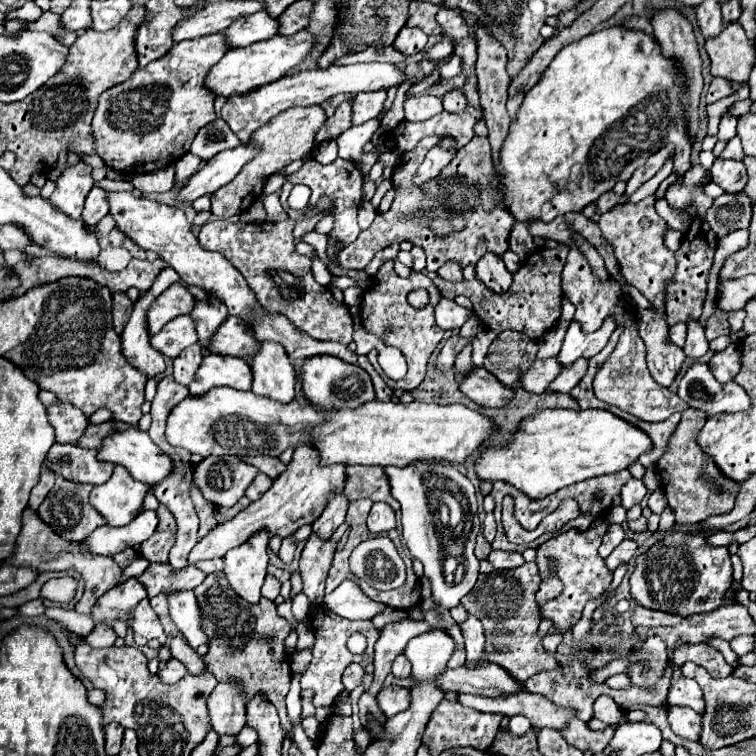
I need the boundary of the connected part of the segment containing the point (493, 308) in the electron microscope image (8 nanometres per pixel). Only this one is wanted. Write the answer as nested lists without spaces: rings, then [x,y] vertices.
[[[559,244],[557,248],[539,248],[527,260],[521,264],[521,268],[513,274],[513,284],[507,292],[493,292],[487,288],[481,280],[461,280],[461,282],[449,282],[441,276],[435,276],[435,286],[439,292],[447,298],[455,298],[457,294],[465,294],[473,302],[473,314],[483,322],[487,330],[493,330],[495,334],[511,328],[521,330],[529,338],[537,340],[541,338],[557,320],[561,312],[561,270],[565,266],[569,254],[567,244]]]

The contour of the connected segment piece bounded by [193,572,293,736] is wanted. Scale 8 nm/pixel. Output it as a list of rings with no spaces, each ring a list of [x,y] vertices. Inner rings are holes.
[[[223,572],[209,574],[193,592],[201,608],[201,626],[209,638],[209,650],[201,656],[207,670],[213,672],[219,682],[237,678],[247,690],[247,698],[263,692],[265,698],[275,704],[281,716],[281,728],[291,736],[293,722],[289,720],[285,706],[285,696],[291,686],[291,668],[289,654],[285,650],[285,638],[289,636],[291,626],[285,618],[279,616],[277,604],[267,598],[261,598],[257,604],[243,600],[227,584]],[[265,636],[269,636],[269,640],[265,640]]]

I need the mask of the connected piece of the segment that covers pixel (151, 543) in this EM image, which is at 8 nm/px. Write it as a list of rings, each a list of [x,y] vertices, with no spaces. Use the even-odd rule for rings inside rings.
[[[163,504],[157,508],[157,518],[159,526],[153,536],[141,544],[141,554],[149,562],[167,562],[167,554],[175,542],[175,520],[173,514],[163,508]]]

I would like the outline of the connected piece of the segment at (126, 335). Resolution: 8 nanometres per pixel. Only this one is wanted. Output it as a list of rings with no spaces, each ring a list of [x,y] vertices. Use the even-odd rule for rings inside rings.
[[[165,266],[159,272],[159,276],[155,278],[153,286],[147,292],[143,292],[143,296],[135,302],[131,320],[127,322],[127,326],[121,334],[121,344],[123,344],[125,358],[129,360],[129,364],[139,368],[147,376],[157,376],[165,370],[163,354],[157,348],[151,346],[151,334],[147,330],[147,310],[151,308],[153,300],[157,300],[157,296],[165,288],[169,288],[169,284],[173,284],[177,280],[179,280],[177,272],[169,266]]]

